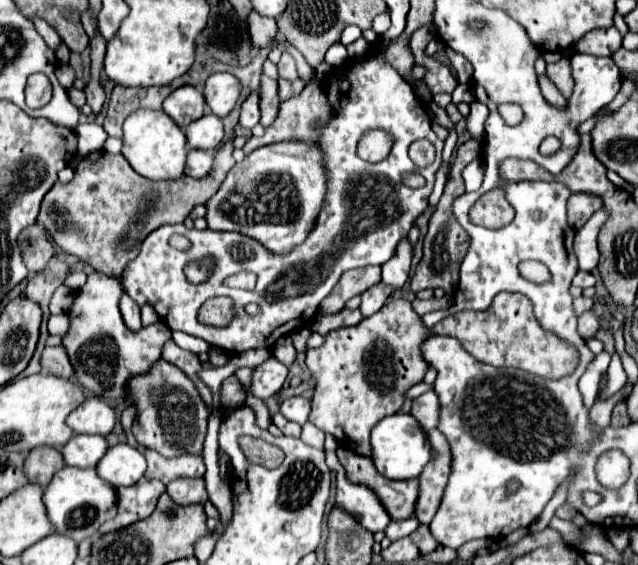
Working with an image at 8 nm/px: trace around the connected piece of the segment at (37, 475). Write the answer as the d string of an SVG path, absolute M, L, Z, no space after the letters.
M36 447L28 451L24 459L24 475L28 483L36 483L40 487L46 487L60 467L64 467L64 459L54 447Z

